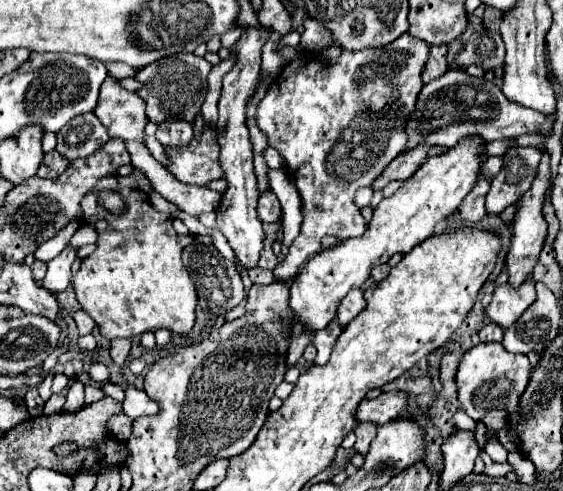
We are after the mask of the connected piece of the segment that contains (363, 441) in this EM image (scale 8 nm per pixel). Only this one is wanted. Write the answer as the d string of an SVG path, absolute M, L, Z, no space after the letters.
M358 424L354 434L356 434L356 444L354 448L360 452L360 454L366 454L368 452L368 446L370 442L376 438L376 430L378 426L376 424Z

